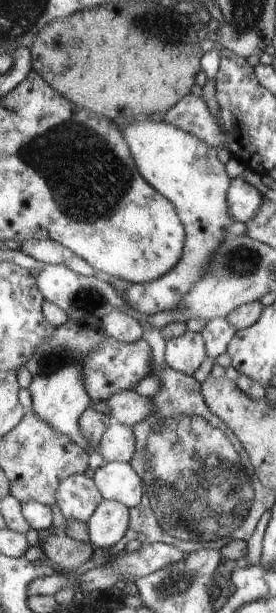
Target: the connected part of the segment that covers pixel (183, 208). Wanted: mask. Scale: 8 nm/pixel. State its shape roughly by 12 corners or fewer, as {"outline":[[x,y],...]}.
{"outline":[[149,116],[122,134],[185,230],[171,272],[106,278],[129,311],[175,310],[233,219],[214,147]]}

